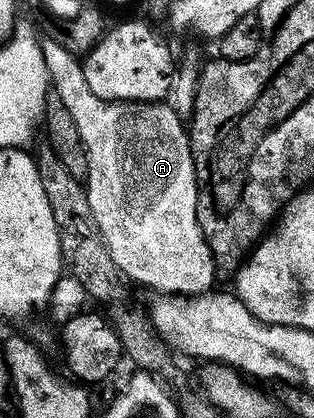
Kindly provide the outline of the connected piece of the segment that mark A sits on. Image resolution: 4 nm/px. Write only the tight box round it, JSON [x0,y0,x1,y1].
[42,38,215,296]

